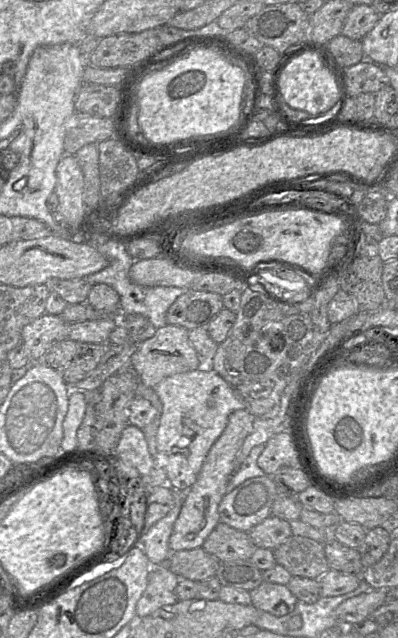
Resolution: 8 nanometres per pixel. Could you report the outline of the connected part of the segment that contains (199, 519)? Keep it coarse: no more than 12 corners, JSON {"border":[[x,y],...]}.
{"border":[[233,412],[210,448],[169,539],[200,548],[220,523],[234,460],[254,416]]}

